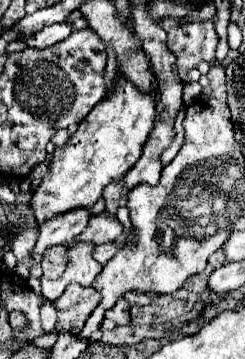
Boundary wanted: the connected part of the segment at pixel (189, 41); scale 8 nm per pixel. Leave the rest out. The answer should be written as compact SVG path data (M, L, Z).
M158 18L156 24L168 34L168 50L176 56L176 70L182 80L186 80L186 72L196 68L200 60L212 62L218 46L218 34L212 20L196 20L182 22L180 18Z

